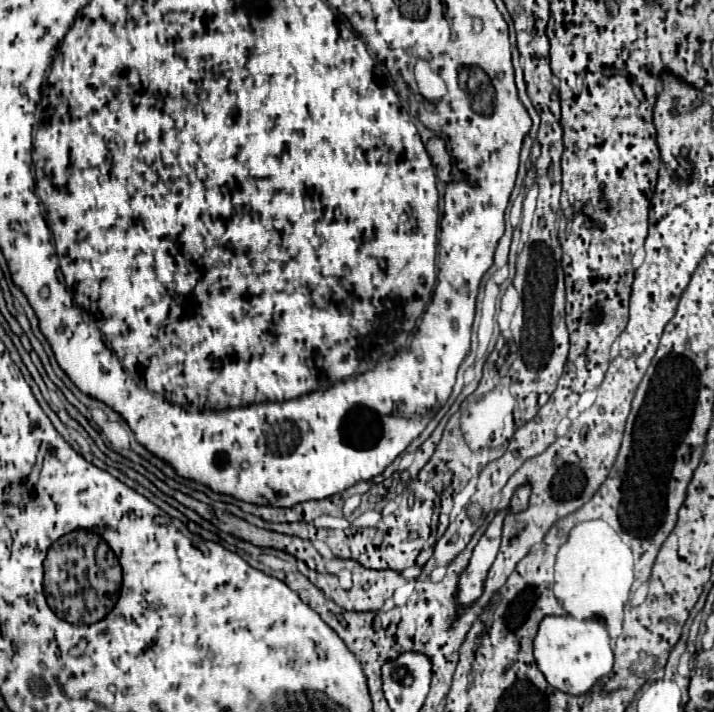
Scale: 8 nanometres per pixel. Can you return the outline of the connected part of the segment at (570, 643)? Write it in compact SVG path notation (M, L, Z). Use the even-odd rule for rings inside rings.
M571 615L545 617L535 637L535 661L547 683L569 695L587 693L613 667L609 635L601 621L577 621Z

